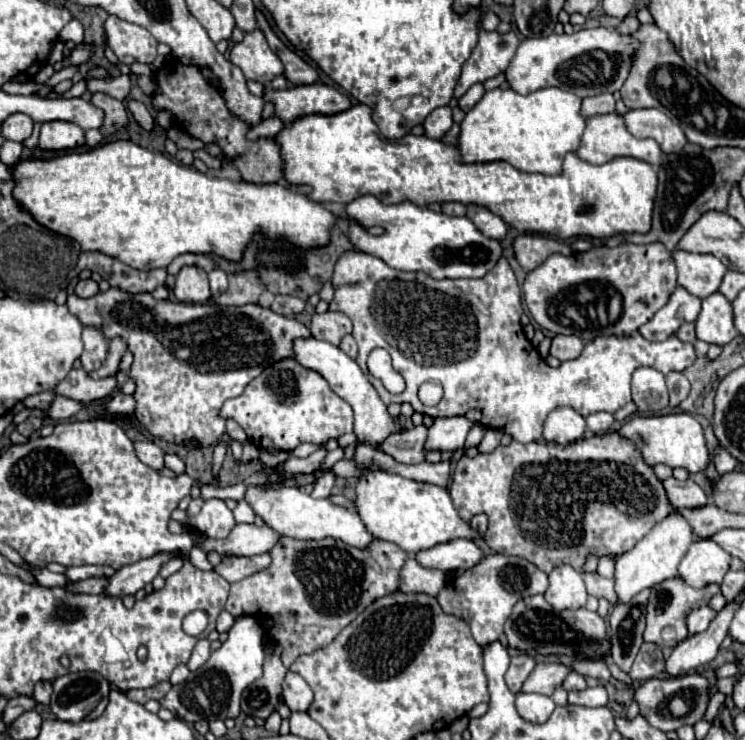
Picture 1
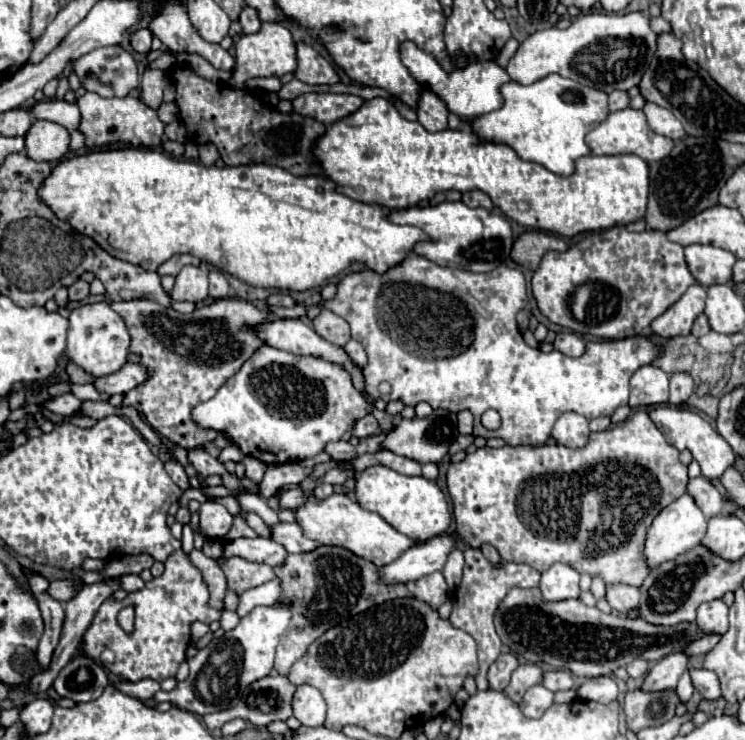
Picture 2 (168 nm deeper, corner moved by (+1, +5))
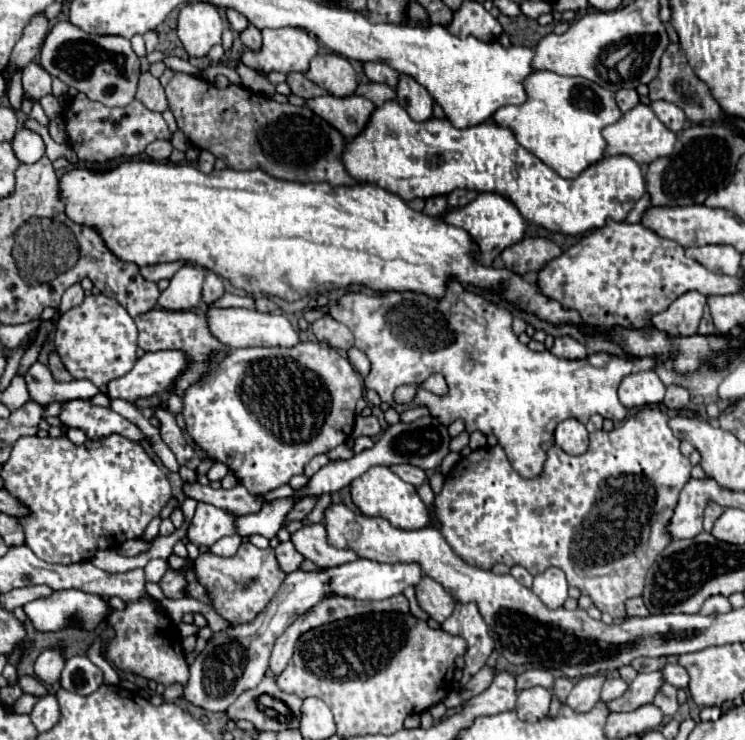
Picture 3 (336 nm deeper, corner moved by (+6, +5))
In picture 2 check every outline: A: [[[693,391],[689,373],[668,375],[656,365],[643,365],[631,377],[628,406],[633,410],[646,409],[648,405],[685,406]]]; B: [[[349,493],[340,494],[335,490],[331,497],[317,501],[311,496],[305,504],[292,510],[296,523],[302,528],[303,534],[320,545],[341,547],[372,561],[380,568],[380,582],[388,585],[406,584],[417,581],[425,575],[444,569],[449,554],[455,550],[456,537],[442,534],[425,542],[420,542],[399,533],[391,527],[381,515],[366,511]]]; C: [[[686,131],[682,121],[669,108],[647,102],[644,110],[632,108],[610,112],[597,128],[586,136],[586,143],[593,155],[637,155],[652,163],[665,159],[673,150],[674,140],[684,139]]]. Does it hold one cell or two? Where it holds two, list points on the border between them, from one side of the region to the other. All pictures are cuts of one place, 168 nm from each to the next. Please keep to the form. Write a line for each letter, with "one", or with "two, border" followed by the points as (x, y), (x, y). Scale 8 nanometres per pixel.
A: two, border (669, 375), (669, 390), (668, 404)
B: two, border (420, 542), (409, 546), (396, 558), (380, 568)
C: two, border (644, 110), (648, 126), (653, 131), (664, 134), (673, 140)

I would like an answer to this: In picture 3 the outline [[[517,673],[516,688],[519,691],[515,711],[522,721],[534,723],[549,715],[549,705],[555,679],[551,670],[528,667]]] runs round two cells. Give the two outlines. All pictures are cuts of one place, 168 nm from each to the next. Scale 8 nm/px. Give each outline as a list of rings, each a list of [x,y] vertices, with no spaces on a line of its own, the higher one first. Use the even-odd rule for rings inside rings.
[[[528,667],[522,669],[522,671],[524,671],[522,675],[521,672],[517,673],[516,688],[519,692],[536,686],[551,690],[557,680],[551,670],[548,669]]]
[[[530,687],[520,691],[517,697],[515,711],[522,721],[534,723],[549,715],[549,705],[553,694],[545,687]]]

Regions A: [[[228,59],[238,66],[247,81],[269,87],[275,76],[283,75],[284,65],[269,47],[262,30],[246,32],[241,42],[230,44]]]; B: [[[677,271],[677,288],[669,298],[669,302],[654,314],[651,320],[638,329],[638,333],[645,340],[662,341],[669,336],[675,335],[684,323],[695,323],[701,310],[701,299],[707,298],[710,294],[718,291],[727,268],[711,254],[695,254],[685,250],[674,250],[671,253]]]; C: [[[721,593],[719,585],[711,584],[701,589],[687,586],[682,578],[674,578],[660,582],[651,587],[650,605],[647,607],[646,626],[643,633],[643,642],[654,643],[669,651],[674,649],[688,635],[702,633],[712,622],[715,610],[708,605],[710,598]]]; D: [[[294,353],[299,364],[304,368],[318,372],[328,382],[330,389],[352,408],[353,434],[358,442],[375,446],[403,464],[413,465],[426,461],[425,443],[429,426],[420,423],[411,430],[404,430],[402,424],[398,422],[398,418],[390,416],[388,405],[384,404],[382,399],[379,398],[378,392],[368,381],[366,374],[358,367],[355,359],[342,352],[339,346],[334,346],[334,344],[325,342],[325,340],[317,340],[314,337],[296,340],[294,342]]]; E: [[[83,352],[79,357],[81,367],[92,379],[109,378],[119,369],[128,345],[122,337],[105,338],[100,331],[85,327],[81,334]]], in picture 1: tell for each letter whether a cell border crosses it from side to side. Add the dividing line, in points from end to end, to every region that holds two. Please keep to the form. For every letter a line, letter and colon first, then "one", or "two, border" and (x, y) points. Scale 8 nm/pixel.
A: one
B: two, border (677, 286), (681, 285), (687, 291), (701, 298)
C: two, border (706, 605), (693, 608), (687, 614), (685, 626), (689, 634)
D: two, border (403, 430), (391, 433), (376, 446)
E: two, border (108, 339), (105, 358), (101, 365), (88, 372)

